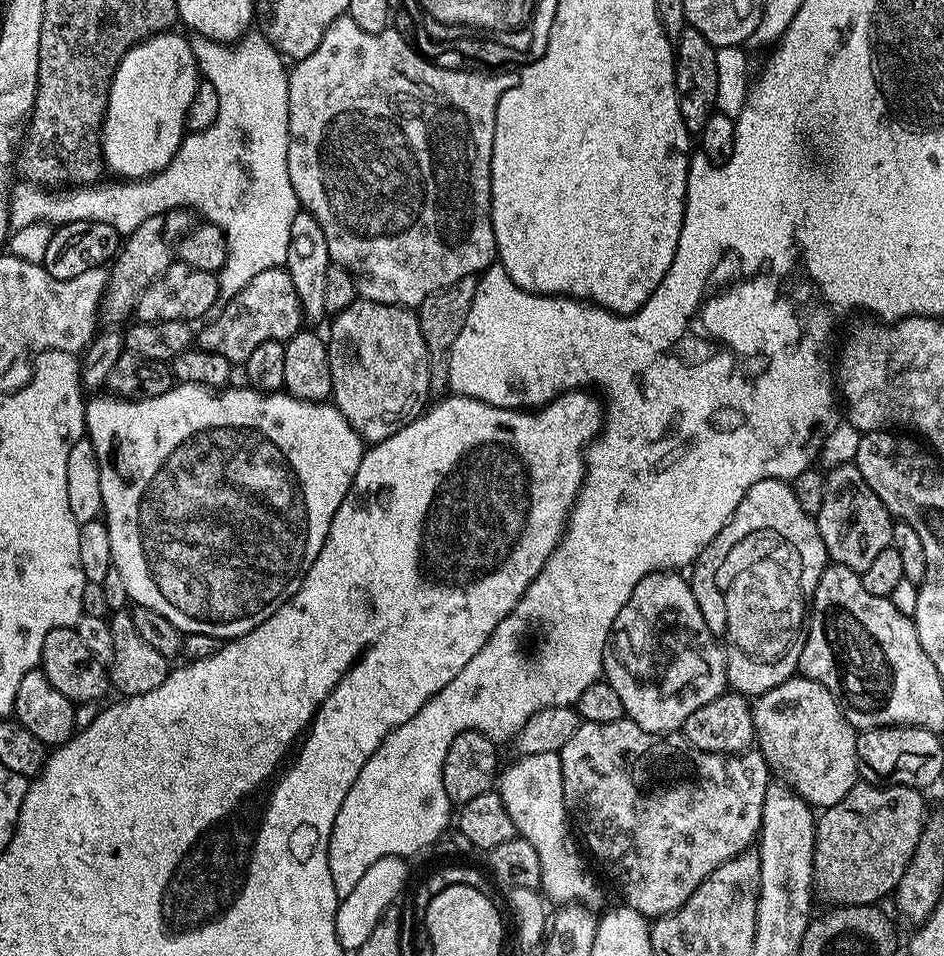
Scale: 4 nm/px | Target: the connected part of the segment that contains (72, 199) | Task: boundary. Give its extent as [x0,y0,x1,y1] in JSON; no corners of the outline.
[6,30,298,298]

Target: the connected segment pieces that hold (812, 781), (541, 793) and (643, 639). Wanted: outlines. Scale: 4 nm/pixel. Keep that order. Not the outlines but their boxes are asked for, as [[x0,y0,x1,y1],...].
[[751,674,858,810],[498,753,596,906],[603,570,729,733]]

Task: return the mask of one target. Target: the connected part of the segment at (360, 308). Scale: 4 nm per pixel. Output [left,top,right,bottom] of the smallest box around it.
[326,298,430,445]

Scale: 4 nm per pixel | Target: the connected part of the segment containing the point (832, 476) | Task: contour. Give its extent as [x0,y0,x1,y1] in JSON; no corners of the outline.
[814,463,893,572]

